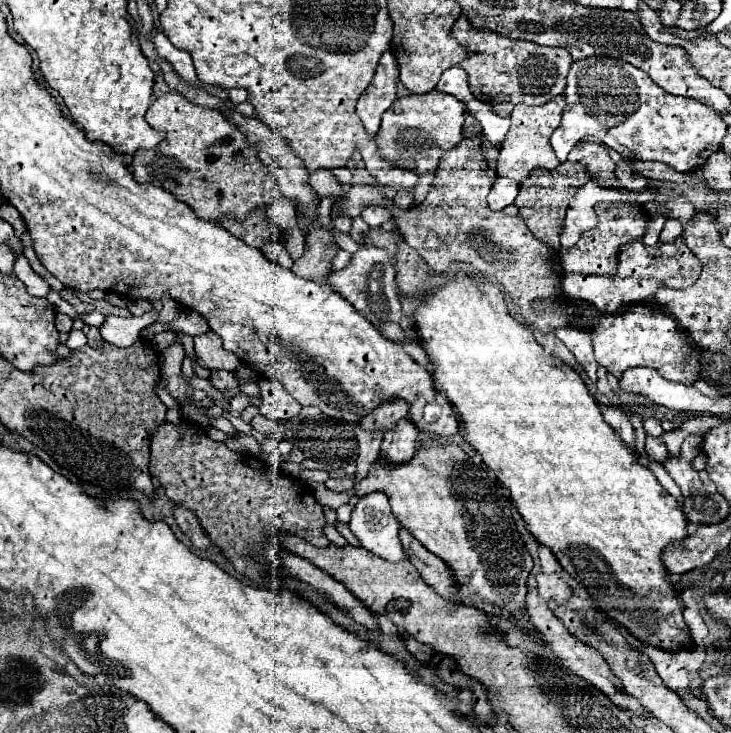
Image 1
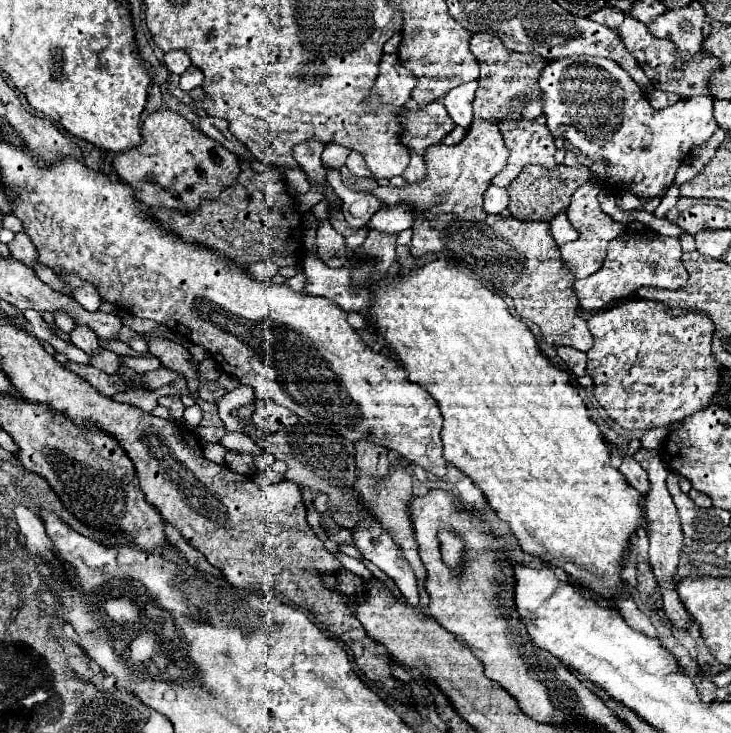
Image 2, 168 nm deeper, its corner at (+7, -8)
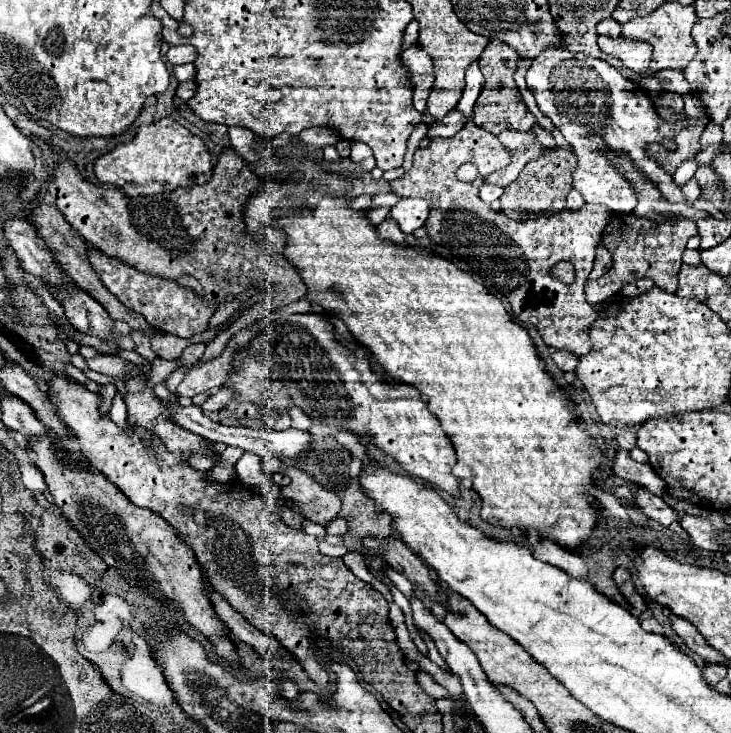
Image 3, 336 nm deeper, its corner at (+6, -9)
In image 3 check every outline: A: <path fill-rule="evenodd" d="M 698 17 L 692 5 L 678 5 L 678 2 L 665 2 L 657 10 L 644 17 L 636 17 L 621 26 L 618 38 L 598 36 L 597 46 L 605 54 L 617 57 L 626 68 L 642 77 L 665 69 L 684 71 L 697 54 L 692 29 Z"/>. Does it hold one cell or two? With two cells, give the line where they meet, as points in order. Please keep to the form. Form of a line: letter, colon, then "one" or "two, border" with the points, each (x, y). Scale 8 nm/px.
A: two, border (620, 37), (646, 41), (652, 47), (648, 70), (642, 75)

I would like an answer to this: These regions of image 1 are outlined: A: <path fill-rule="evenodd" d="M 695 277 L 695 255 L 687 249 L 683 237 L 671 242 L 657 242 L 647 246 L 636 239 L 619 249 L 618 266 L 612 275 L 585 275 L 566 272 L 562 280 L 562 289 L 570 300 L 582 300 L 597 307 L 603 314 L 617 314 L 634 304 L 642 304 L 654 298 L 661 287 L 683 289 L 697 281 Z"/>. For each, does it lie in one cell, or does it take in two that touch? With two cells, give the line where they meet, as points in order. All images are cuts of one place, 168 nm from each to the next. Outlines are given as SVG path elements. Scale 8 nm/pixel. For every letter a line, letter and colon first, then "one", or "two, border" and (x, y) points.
A: one

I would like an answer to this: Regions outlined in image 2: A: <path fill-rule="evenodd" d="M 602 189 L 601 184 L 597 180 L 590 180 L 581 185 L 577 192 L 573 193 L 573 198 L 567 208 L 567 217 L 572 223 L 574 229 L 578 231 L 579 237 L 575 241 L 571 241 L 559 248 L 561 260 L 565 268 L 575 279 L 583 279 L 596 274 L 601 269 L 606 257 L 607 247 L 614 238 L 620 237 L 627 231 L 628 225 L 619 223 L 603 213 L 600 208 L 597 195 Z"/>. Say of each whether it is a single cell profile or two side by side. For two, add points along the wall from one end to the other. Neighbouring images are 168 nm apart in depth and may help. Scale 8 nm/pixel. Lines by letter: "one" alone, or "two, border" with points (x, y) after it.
A: one

